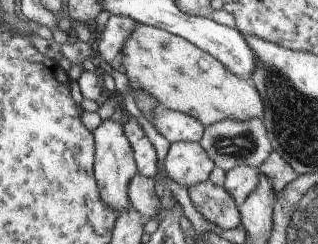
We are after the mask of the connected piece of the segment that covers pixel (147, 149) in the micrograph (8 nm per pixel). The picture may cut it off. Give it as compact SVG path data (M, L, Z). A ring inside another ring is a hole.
M129 118L123 124L123 133L131 146L137 173L147 179L154 179L156 174L156 153L154 153L154 147L144 136L135 119Z

